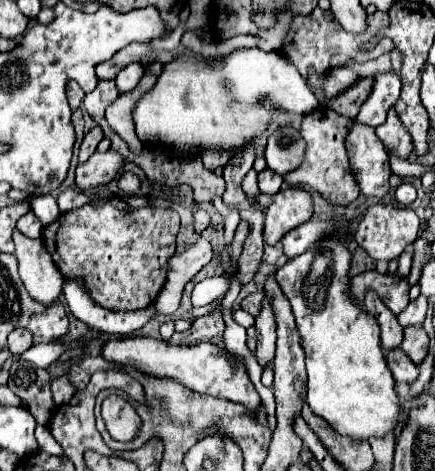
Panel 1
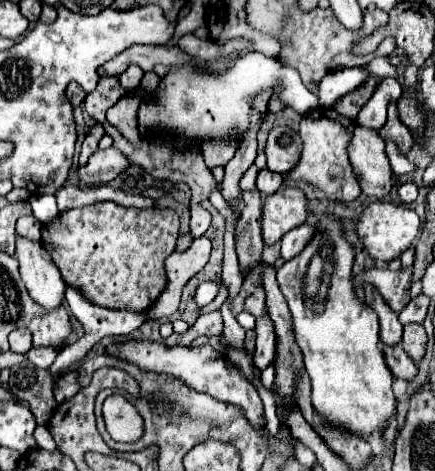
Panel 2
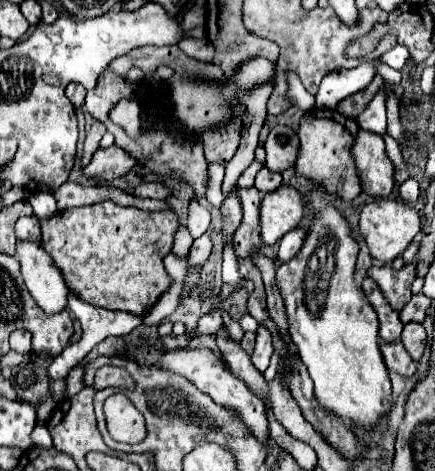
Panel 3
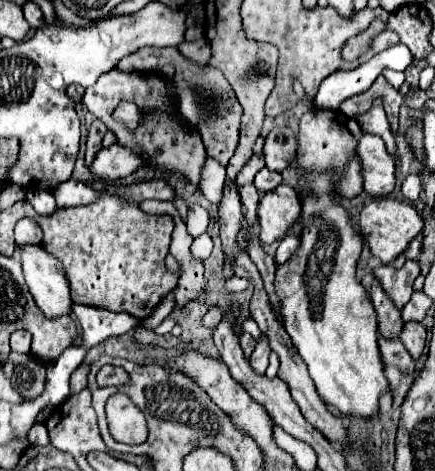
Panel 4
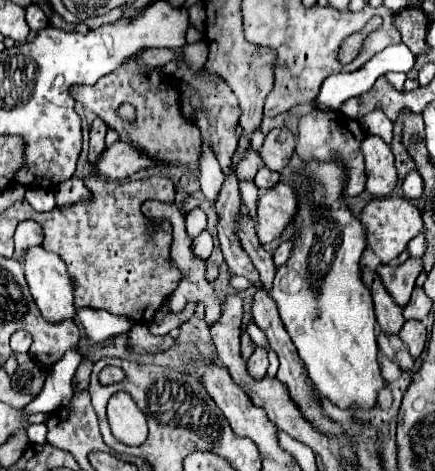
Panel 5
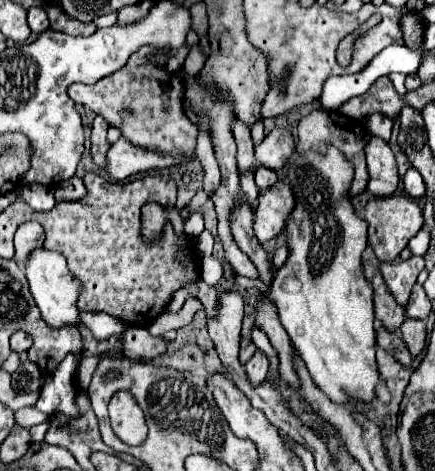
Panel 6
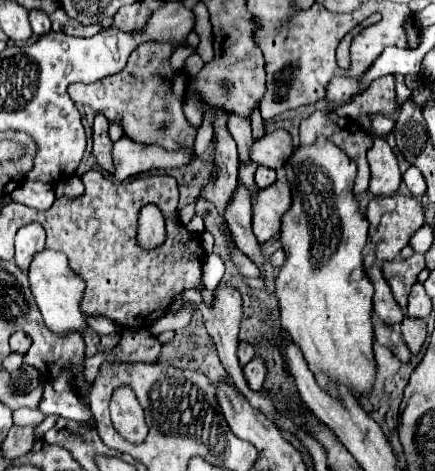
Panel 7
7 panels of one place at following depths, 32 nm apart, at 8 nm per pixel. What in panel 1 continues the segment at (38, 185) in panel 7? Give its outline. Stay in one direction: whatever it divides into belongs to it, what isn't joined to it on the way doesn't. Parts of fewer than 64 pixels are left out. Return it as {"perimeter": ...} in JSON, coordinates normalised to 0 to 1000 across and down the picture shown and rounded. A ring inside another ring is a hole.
{"perimeter":[[[83,416],[74,420],[74,450],[92,463],[97,480],[120,476],[138,459],[138,442],[120,416]]]}

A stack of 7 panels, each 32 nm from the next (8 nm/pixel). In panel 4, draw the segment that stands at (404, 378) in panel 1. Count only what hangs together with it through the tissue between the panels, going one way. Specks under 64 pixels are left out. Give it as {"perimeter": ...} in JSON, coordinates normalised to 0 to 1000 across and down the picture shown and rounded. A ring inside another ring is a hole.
{"perimeter":[[[874,713],[869,722],[874,730],[874,747],[878,747],[878,764],[897,777],[910,777],[924,794],[947,794],[952,790],[952,764],[938,752],[938,743],[929,739],[929,730],[910,718],[910,722],[887,722]]]}

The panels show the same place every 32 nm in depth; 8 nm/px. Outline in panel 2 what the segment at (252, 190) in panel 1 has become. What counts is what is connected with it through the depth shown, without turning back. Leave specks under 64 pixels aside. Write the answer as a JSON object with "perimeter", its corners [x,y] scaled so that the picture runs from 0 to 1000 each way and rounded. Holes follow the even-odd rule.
{"perimeter":[[[579,348],[579,357],[556,374],[552,382],[552,399],[575,408],[575,403],[589,403],[589,369],[593,369],[593,357]]]}

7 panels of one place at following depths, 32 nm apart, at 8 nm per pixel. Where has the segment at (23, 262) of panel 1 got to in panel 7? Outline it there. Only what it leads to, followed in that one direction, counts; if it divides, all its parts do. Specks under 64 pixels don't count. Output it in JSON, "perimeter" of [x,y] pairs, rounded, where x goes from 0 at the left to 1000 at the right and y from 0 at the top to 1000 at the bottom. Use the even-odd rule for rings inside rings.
{"perimeter":[[[129,531],[83,535],[83,544],[74,548],[74,561],[64,569],[64,590],[69,590],[69,616],[78,624],[78,637],[97,662],[106,692],[120,705],[133,705],[133,709],[166,705],[166,701],[189,705],[198,696],[193,667],[179,654],[189,620],[193,620],[193,599],[179,582],[170,582],[161,573],[156,548],[143,535],[129,535]]]}

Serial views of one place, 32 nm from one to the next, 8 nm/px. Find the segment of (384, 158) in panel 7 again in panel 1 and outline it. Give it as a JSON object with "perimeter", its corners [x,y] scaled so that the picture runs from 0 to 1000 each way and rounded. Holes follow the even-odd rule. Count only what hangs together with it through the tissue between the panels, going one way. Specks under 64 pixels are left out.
{"perimeter":[[[809,255],[809,268],[795,289],[795,323],[805,335],[805,361],[828,395],[828,408],[841,416],[883,420],[897,403],[897,344],[892,323],[883,318],[860,272]]]}

